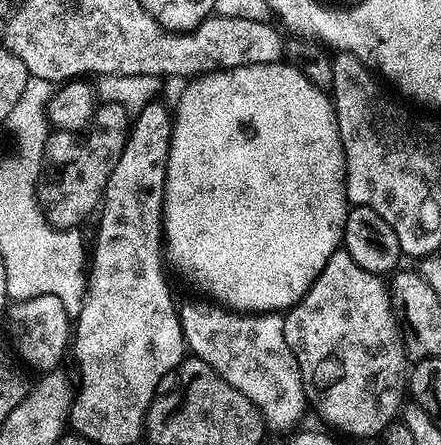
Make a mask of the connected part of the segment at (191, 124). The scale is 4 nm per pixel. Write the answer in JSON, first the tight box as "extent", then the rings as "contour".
{"extent":[162,61,350,313],"contour":[[[281,61],[270,65],[246,65],[245,67],[225,67],[218,71],[210,71],[195,76],[192,83],[180,95],[180,104],[174,107],[174,118],[172,120],[172,140],[170,141],[170,153],[168,154],[168,168],[166,169],[166,181],[164,182],[164,216],[162,218],[162,243],[166,248],[166,259],[184,279],[189,279],[200,291],[209,295],[209,300],[215,301],[225,309],[231,309],[237,313],[284,313],[296,306],[296,302],[310,289],[310,285],[320,276],[322,269],[326,269],[326,261],[335,251],[341,250],[344,241],[344,222],[350,210],[348,201],[348,190],[344,184],[344,150],[340,140],[340,130],[336,120],[335,106],[327,94],[321,88],[316,87],[301,73],[299,66],[291,62]]]}

